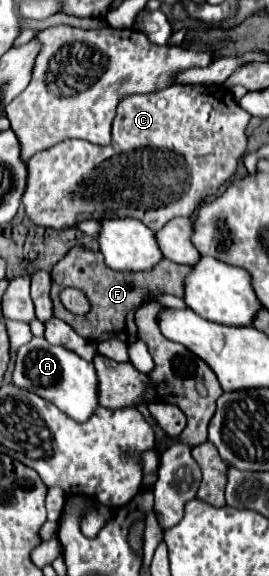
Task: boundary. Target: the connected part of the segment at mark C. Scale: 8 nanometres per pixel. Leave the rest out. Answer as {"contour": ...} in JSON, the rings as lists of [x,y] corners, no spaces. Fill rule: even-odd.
{"contour":[[[177,84],[171,88],[165,88],[161,92],[151,92],[151,94],[135,94],[127,96],[119,102],[117,106],[117,116],[113,120],[113,132],[111,132],[111,144],[99,146],[91,144],[87,140],[63,140],[43,152],[37,152],[29,160],[29,178],[27,178],[27,190],[23,194],[23,206],[27,210],[27,216],[31,218],[33,224],[39,224],[43,228],[73,228],[83,220],[105,220],[105,218],[137,218],[143,224],[147,224],[151,230],[163,228],[169,220],[177,216],[191,216],[207,198],[213,198],[217,190],[237,172],[237,162],[239,158],[247,152],[247,124],[251,120],[251,114],[239,108],[235,102],[231,90],[223,86],[201,86],[201,84]]]}

